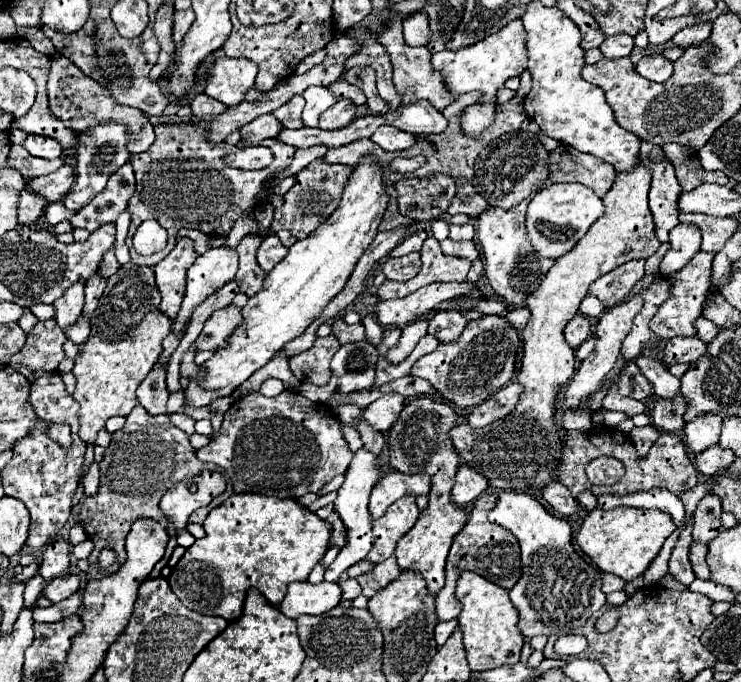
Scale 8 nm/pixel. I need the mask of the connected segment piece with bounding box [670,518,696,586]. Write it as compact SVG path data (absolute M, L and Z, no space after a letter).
M690 518L688 524L684 526L684 532L680 532L680 538L670 556L670 574L676 578L676 582L680 582L684 586L692 584L692 580L696 578L692 572L690 560L688 560L688 546L692 544L692 524L694 524L694 520Z

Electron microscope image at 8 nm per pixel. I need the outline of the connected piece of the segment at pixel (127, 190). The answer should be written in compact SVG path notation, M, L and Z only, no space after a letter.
M126 162L112 174L112 178L100 194L88 206L78 210L76 216L70 218L70 224L74 228L84 228L88 232L94 232L104 224L114 224L116 218L126 210L126 204L132 198L134 190L134 172L130 162Z

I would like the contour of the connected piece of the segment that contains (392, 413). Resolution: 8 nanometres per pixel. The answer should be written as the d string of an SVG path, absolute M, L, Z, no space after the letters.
M390 392L390 394L384 394L382 398L378 398L376 402L366 406L364 420L372 428L376 428L380 432L386 432L392 426L392 422L398 418L402 408L404 408L404 396L396 394L396 392Z

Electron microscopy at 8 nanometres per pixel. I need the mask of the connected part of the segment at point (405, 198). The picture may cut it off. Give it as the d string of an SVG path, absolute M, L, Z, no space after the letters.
M432 176L432 178L406 178L396 184L398 192L398 208L400 214L422 222L436 220L444 214L456 196L456 182L448 176Z

